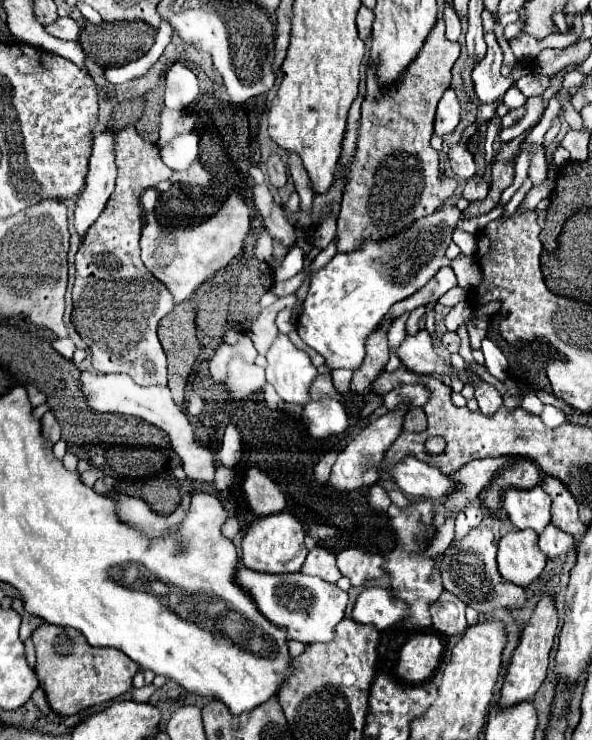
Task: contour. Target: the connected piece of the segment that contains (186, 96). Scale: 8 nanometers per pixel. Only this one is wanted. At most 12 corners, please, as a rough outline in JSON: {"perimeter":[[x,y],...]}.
{"perimeter":[[180,62],[166,72],[164,104],[174,112],[200,96],[196,74]]}

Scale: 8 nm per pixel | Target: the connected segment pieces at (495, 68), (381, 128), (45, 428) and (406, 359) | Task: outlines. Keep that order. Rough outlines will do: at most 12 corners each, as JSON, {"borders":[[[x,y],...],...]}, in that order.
{"borders":[[[496,36],[484,40],[488,52],[474,68],[472,80],[480,102],[498,102],[528,69],[500,74],[502,50]],[[438,20],[388,92],[368,68],[338,252],[398,236],[458,182],[430,146],[460,44]],[[52,412],[42,418],[42,436],[56,444],[60,440],[60,424]],[[430,332],[398,346],[402,364],[416,374],[452,374],[434,354]]]}

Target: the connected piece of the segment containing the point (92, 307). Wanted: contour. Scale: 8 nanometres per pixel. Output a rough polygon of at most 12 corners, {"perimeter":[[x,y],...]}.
{"perimeter":[[134,126],[76,254],[72,324],[98,374],[166,386],[172,294],[140,260],[140,194],[172,176]]}

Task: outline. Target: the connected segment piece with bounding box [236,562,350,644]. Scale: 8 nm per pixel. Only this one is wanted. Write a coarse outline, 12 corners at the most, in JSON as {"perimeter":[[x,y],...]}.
{"perimeter":[[238,568],[258,610],[304,644],[330,642],[350,596],[318,576]]}

